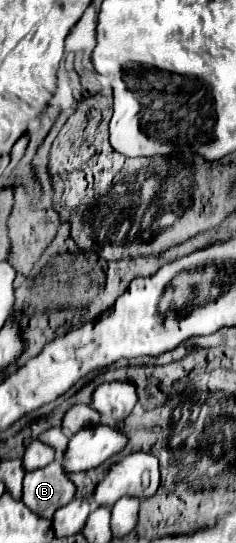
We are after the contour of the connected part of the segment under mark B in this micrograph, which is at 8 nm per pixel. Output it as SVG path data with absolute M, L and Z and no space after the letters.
M58 462L38 468L24 476L22 502L38 516L52 518L58 508L74 498L74 484L64 474Z

